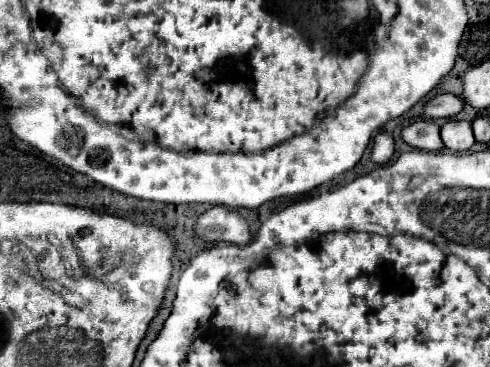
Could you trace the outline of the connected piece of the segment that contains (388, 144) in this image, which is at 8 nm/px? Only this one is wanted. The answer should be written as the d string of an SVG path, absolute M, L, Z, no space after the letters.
M378 132L374 138L374 148L372 148L372 162L376 164L386 164L390 162L394 154L394 138L388 132Z

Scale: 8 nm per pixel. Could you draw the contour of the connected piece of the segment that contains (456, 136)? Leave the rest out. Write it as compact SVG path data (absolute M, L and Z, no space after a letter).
M450 120L442 126L442 140L448 150L466 152L474 146L474 132L472 124L466 120Z

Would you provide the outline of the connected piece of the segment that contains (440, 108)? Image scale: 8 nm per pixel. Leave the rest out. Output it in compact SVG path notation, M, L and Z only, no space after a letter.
M440 94L434 96L426 106L424 106L424 114L426 118L452 118L456 116L460 110L464 108L464 100L460 96L454 94Z

